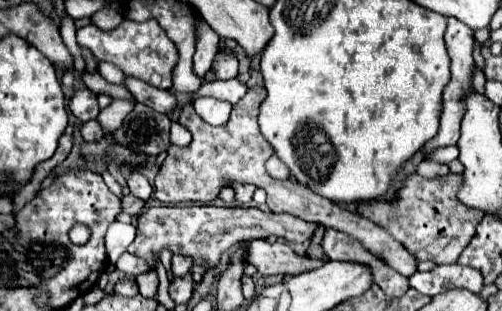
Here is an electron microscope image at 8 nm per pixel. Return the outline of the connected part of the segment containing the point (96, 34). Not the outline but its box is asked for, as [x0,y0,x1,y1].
[77,18,177,90]

